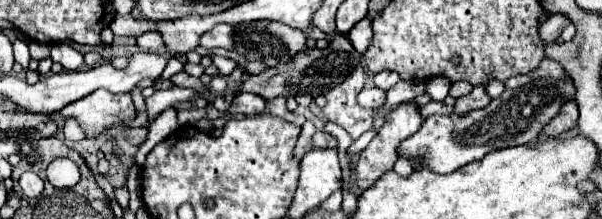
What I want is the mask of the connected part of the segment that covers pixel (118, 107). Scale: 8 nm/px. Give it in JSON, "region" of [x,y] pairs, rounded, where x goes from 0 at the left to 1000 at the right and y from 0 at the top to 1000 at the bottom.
{"region":[[[164,406],[98,507],[105,534],[128,534],[141,580],[145,626],[178,598],[184,571],[201,571],[208,543],[224,543],[228,507],[218,425],[178,425]]]}

